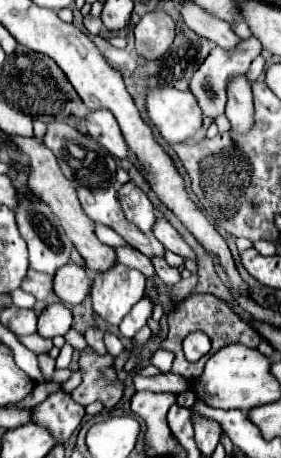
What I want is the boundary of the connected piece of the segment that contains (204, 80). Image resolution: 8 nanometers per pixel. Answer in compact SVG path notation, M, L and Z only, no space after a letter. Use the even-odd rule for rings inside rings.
M249 37L249 39L243 39L243 43L239 43L239 47L235 47L235 51L223 51L221 47L215 47L207 59L203 61L203 65L195 71L193 79L191 79L191 93L197 97L199 101L199 107L203 111L203 117L217 117L225 111L225 101L227 101L227 95L225 95L225 87L227 87L227 79L231 75L243 75L247 73L251 61L261 53L263 45L259 43L259 39L255 37Z

